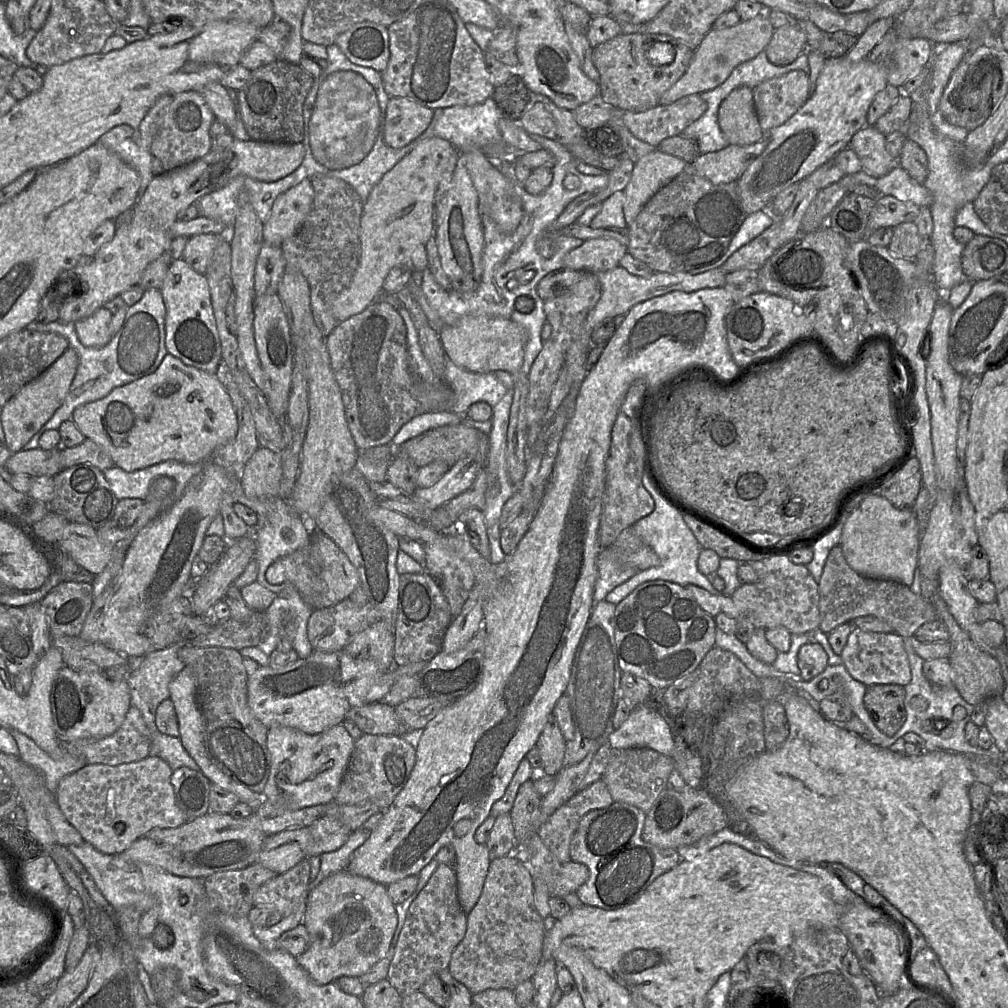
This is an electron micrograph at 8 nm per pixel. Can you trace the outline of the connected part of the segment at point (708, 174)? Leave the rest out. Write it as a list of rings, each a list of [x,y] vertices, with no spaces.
[[[766,138],[748,145],[728,145],[718,151],[700,154],[691,164],[700,176],[710,180],[714,184],[734,182],[737,181],[748,166],[763,153],[766,145]]]

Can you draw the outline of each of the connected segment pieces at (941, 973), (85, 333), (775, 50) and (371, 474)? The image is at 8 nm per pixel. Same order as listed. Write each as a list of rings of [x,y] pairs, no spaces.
[[[926,947],[916,955],[912,961],[911,972],[925,988],[941,994],[946,999],[953,995],[951,982],[931,948]]]
[[[102,307],[87,318],[75,322],[77,336],[85,347],[103,347],[113,338],[109,326],[112,313]]]
[[[797,23],[775,29],[765,53],[771,63],[786,65],[807,49],[806,36]]]
[[[382,445],[358,452],[355,466],[369,482],[386,482],[388,467],[395,457],[396,447]]]

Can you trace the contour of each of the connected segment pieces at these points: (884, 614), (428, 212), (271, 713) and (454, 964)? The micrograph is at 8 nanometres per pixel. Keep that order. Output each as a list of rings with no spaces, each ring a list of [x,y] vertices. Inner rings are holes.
[[[839,544],[829,551],[818,591],[819,629],[827,634],[855,618],[873,615],[887,622],[894,633],[906,638],[913,636],[923,624],[938,619],[933,603],[921,594],[913,593],[908,586],[892,580],[867,578],[854,571],[846,562]]]
[[[433,136],[421,141],[416,148],[398,162],[374,186],[369,197],[363,204],[360,220],[361,256],[359,265],[353,275],[351,283],[335,299],[332,313],[338,323],[353,315],[359,314],[367,308],[382,291],[385,278],[390,270],[401,264],[411,263],[411,255],[419,245],[426,245],[435,236],[434,211],[436,192],[442,178],[455,167],[460,152],[448,140]]]
[[[343,650],[337,652],[313,651],[307,658],[299,658],[283,667],[268,666],[258,669],[247,678],[247,699],[255,717],[267,728],[285,726],[306,734],[318,734],[346,721],[347,712],[367,704],[367,694],[379,677],[386,671],[369,660],[353,658]]]
[[[516,846],[514,853],[491,860],[481,895],[472,911],[467,914],[465,936],[452,953],[449,971],[472,994],[487,989],[514,990],[521,982],[532,979],[543,959],[543,940],[547,924],[535,906],[533,871],[525,860],[518,856]]]

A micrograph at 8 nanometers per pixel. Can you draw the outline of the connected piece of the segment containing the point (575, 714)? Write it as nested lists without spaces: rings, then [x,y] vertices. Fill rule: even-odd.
[[[605,599],[594,605],[574,654],[568,687],[565,690],[572,713],[574,738],[566,742],[563,767],[579,763],[589,753],[596,752],[601,746],[608,744],[608,738],[614,731],[615,709],[618,701],[623,698],[623,672],[618,663],[612,626],[614,611],[615,605]]]

